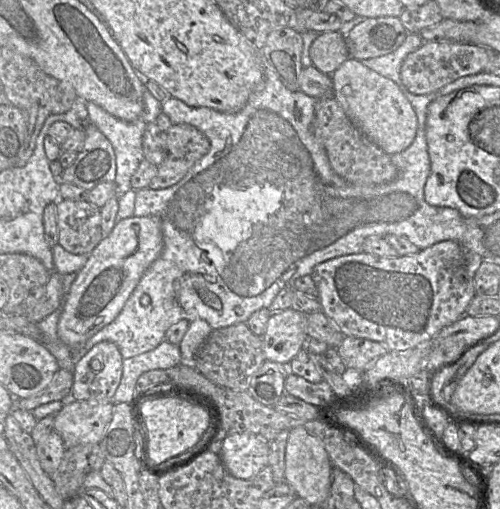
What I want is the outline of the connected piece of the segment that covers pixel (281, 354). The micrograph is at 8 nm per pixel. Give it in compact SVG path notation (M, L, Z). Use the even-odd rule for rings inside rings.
M294 307L272 312L262 336L265 360L288 366L307 340L306 315Z

